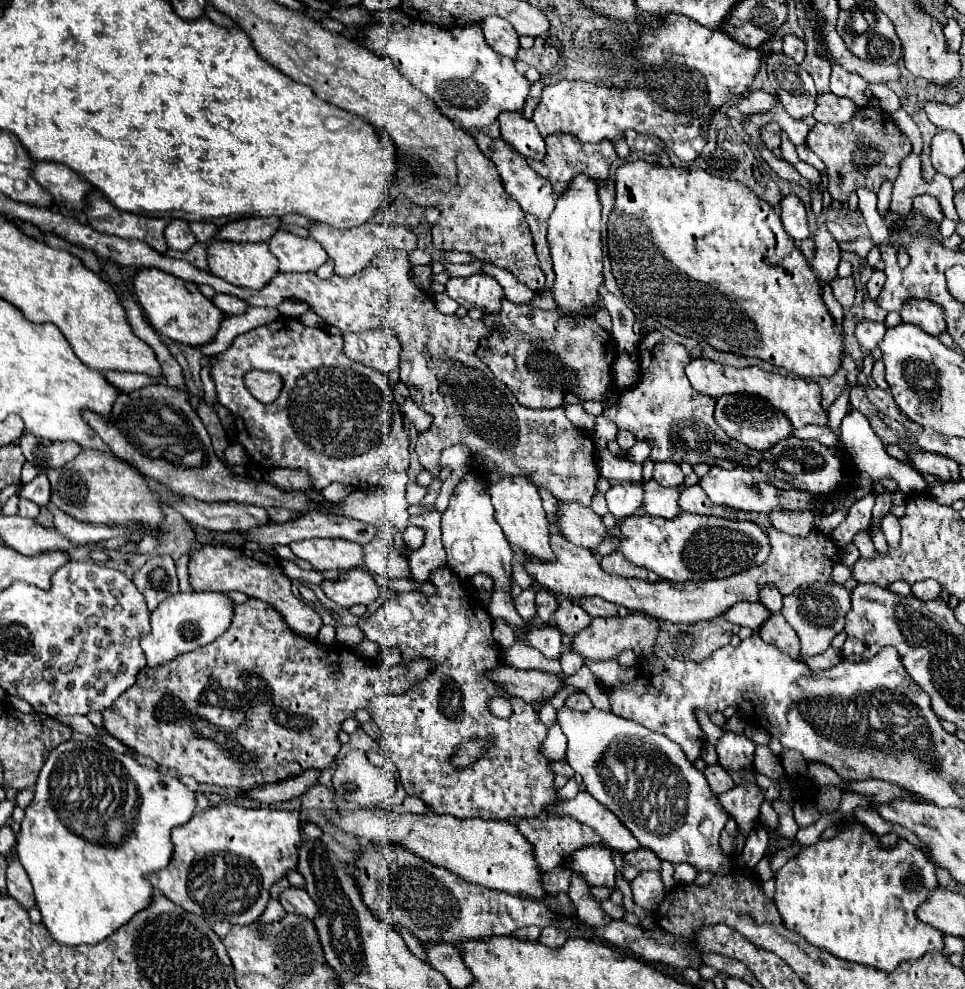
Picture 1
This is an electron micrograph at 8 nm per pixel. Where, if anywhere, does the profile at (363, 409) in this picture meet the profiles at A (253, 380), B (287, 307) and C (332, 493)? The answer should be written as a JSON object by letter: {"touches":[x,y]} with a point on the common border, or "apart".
{"A":{"touches":[253,395]},"B":{"touches":[290,316]},"C":{"touches":[339,482]}}

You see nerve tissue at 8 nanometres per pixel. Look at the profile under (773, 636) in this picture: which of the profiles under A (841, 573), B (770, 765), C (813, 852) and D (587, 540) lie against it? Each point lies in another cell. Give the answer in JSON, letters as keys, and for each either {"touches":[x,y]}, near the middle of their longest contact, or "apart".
{"A":"apart","B":"apart","C":"apart","D":"apart"}

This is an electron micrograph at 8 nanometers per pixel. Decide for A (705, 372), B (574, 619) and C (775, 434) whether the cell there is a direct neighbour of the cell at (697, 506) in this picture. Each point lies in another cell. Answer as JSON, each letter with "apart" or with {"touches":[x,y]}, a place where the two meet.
{"A":"apart","B":"apart","C":"apart"}

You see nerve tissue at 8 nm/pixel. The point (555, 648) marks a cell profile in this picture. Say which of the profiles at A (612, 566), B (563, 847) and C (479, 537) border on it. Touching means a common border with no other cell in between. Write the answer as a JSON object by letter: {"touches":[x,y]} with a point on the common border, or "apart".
{"A":"apart","B":"apart","C":{"touches":[527,635]}}

